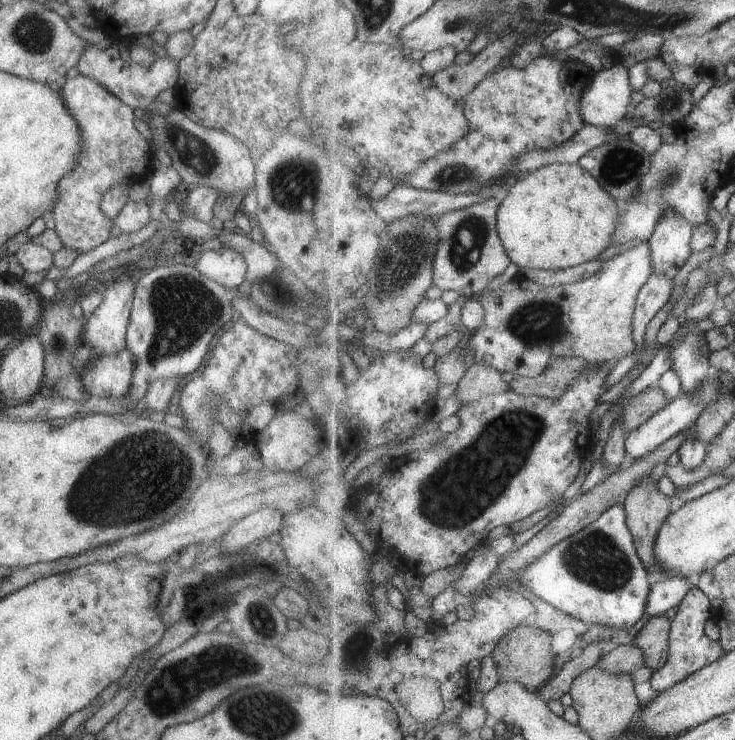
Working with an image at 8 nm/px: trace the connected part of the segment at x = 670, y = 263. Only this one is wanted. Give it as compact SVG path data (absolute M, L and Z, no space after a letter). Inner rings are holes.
M671 208L665 212L649 238L654 274L665 274L667 278L675 278L679 274L693 254L691 240L694 227L687 218L683 218L683 214L677 214Z

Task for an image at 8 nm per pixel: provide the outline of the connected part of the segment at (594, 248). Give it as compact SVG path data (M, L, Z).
M551 163L522 176L503 196L498 232L513 263L530 269L566 269L595 260L611 246L619 202L581 165Z

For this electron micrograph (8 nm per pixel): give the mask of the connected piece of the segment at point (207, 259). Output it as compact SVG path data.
M198 244L192 250L196 252L195 270L215 280L219 286L227 290L238 288L245 280L247 263L235 250L222 246L218 249L203 251L198 249Z

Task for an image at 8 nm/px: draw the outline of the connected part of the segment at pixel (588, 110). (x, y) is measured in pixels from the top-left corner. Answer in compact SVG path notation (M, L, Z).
M621 60L591 77L587 92L581 98L584 120L593 125L609 128L629 117L631 94L629 62Z

